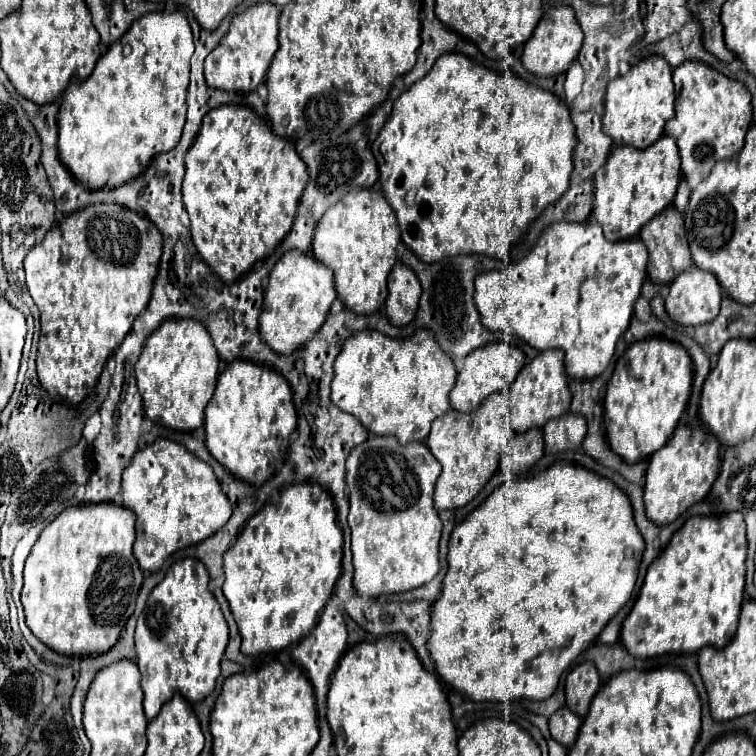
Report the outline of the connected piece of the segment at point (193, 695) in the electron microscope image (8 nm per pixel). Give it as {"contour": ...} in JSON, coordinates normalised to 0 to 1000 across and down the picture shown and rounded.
{"contour":[[[239,739],[234,742],[218,761],[218,766],[200,782],[189,811],[181,819],[179,832],[179,864],[181,882],[187,888],[187,909],[189,909],[189,940],[194,954],[202,954],[218,927],[224,927],[231,917],[239,917],[250,930],[269,927],[284,911],[290,896],[290,877],[298,864],[303,845],[300,821],[276,782],[276,758],[266,742]]]}

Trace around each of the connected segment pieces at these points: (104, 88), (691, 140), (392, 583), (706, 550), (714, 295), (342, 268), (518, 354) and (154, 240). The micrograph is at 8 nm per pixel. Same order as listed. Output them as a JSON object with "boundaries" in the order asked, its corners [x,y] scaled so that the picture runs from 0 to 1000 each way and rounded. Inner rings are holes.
{"boundaries":[[[[194,17],[152,54],[128,81],[123,97],[83,120],[83,136],[75,152],[75,197],[83,221],[115,250],[157,247],[187,234],[208,202],[229,197],[245,165],[245,120],[250,112],[250,78],[255,73],[255,44],[245,17]],[[160,60],[173,60],[173,73],[163,75]]],[[[903,81],[903,86],[890,94],[890,110],[896,120],[896,147],[893,155],[880,163],[880,176],[896,184],[903,231],[911,234],[922,229],[933,237],[948,213],[980,200],[993,165],[993,123],[983,110],[967,107],[925,81]]],[[[491,575],[480,589],[472,589],[464,602],[459,604],[459,647],[462,647],[462,697],[464,697],[464,729],[467,729],[467,750],[470,750],[470,761],[467,761],[467,776],[478,790],[501,790],[509,784],[530,784],[530,782],[541,782],[541,779],[552,779],[562,771],[567,771],[583,753],[581,745],[581,713],[583,713],[583,687],[573,671],[573,644],[575,636],[583,626],[583,615],[573,607],[570,597],[560,589],[560,586],[538,586],[530,589],[522,578],[499,578]]],[[[980,679],[919,681],[893,705],[888,721],[858,747],[848,784],[821,827],[821,851],[837,869],[866,869],[877,864],[922,864],[943,853],[956,856],[972,840],[985,774],[988,710]]],[[[919,351],[903,358],[888,377],[880,393],[880,409],[898,430],[930,430],[951,417],[954,377],[943,361],[927,358]]],[[[464,250],[419,295],[414,340],[440,356],[443,382],[454,403],[472,417],[485,417],[501,411],[512,396],[512,366],[525,345],[528,321],[525,287],[507,255],[499,250]]],[[[647,454],[642,459],[628,462],[626,467],[620,467],[615,472],[612,488],[604,496],[604,507],[594,520],[597,538],[602,544],[610,544],[610,546],[623,546],[626,541],[631,541],[636,536],[636,530],[642,525],[647,525],[649,520],[671,515],[673,507],[681,504],[687,488],[692,483],[694,483],[694,467],[689,462],[673,456],[673,454]]],[[[134,269],[89,284],[52,324],[38,329],[33,340],[36,382],[54,411],[49,499],[70,528],[102,536],[126,512],[139,478],[165,448],[176,425],[197,401],[202,369],[213,345],[213,327],[213,308],[194,287],[152,269]]]]}

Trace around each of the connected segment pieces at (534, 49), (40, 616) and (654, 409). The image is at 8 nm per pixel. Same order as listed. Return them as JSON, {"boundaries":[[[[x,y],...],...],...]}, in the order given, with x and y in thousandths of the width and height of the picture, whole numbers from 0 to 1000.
{"boundaries":[[[[737,7],[737,9],[729,9],[716,22],[702,52],[694,57],[689,78],[700,97],[710,102],[731,102],[731,99],[747,97],[755,89],[755,83],[763,78],[769,57],[771,57],[771,41],[761,28],[761,17],[755,17],[753,7]]],[[[149,665],[102,668],[86,673],[65,692],[44,721],[33,745],[33,774],[28,795],[33,803],[36,829],[62,856],[91,869],[115,869],[147,858],[168,819],[179,808],[179,790],[189,771],[189,758],[176,737],[179,679]]],[[[848,448],[816,478],[800,520],[800,570],[806,591],[829,612],[843,612],[874,594],[909,538],[917,507],[911,467],[893,451]]]]}

